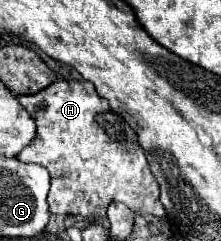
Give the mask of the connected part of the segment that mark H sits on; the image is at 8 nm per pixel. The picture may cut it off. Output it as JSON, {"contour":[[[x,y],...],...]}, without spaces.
{"contour":[[[57,80],[57,82],[53,82],[51,86],[47,86],[45,90],[41,90],[41,92],[37,92],[37,94],[21,94],[21,96],[17,96],[17,100],[21,102],[21,106],[33,116],[33,120],[37,122],[37,136],[35,136],[35,140],[31,142],[31,144],[27,144],[19,154],[17,154],[17,160],[21,160],[21,162],[37,162],[37,164],[41,164],[41,166],[45,166],[47,170],[49,170],[49,174],[51,174],[51,190],[49,190],[49,210],[53,212],[53,214],[73,214],[73,216],[105,216],[105,210],[107,210],[107,206],[111,204],[111,202],[123,202],[125,206],[129,206],[133,212],[137,212],[137,214],[153,214],[153,216],[165,216],[165,208],[163,208],[163,204],[159,202],[159,184],[157,184],[157,180],[153,178],[153,174],[151,174],[151,170],[149,170],[149,166],[147,166],[147,160],[145,160],[145,152],[143,152],[143,148],[139,148],[139,144],[135,142],[135,132],[131,130],[131,126],[123,120],[123,116],[119,116],[117,112],[113,112],[111,108],[109,108],[109,102],[107,100],[103,100],[97,92],[95,92],[95,86],[91,84],[91,82],[87,82],[87,80],[71,80],[71,82],[67,82],[67,80]]]}

